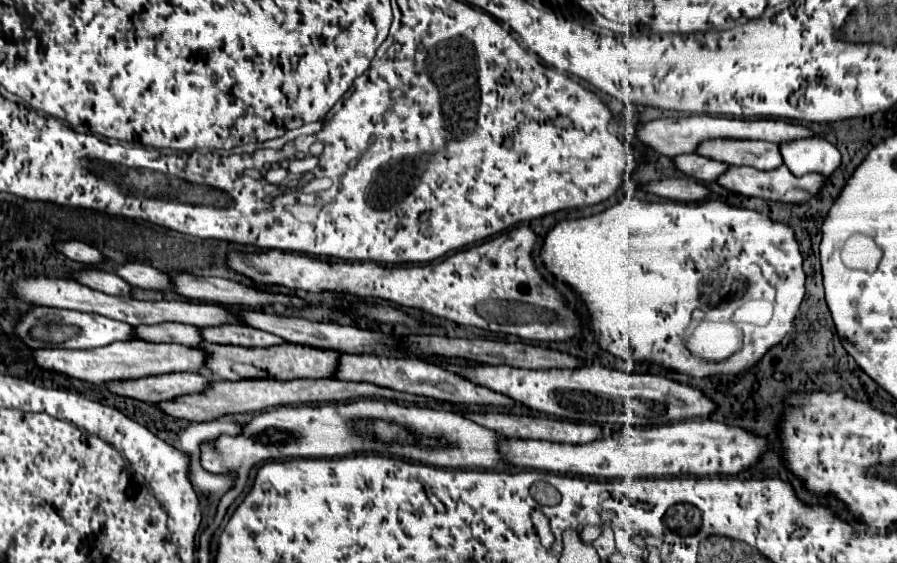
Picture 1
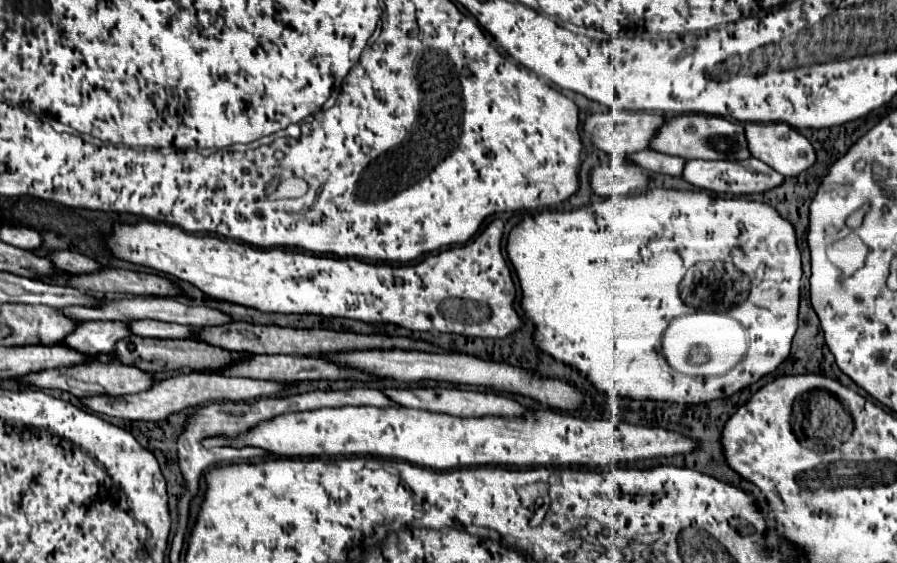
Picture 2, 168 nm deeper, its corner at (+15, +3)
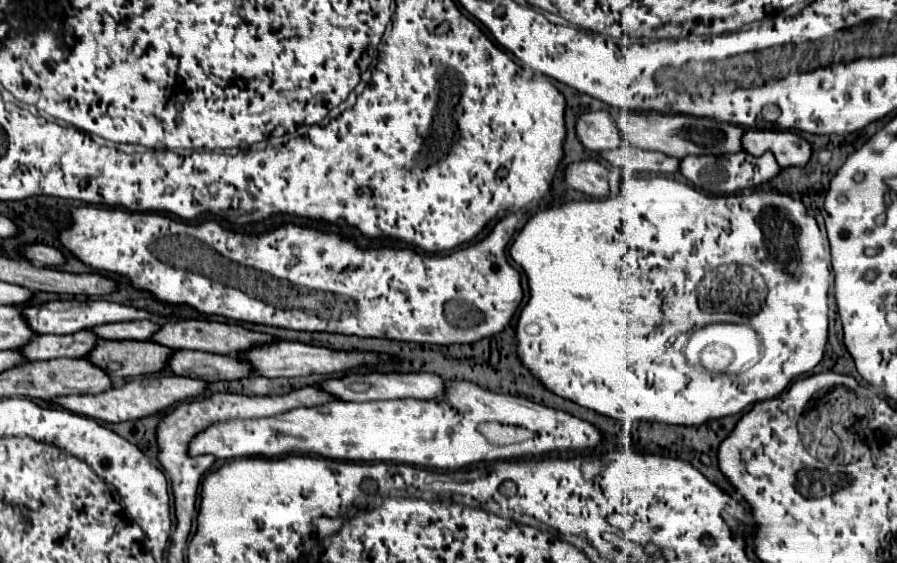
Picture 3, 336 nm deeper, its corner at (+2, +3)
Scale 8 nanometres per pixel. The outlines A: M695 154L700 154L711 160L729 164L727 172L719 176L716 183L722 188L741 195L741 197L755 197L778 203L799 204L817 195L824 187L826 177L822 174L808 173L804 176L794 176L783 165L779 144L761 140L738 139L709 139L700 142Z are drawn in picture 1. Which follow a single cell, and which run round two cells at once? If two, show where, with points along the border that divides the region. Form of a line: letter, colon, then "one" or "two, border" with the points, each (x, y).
A: two, border (783, 165), (767, 170), (745, 165), (731, 165), (729, 167)

